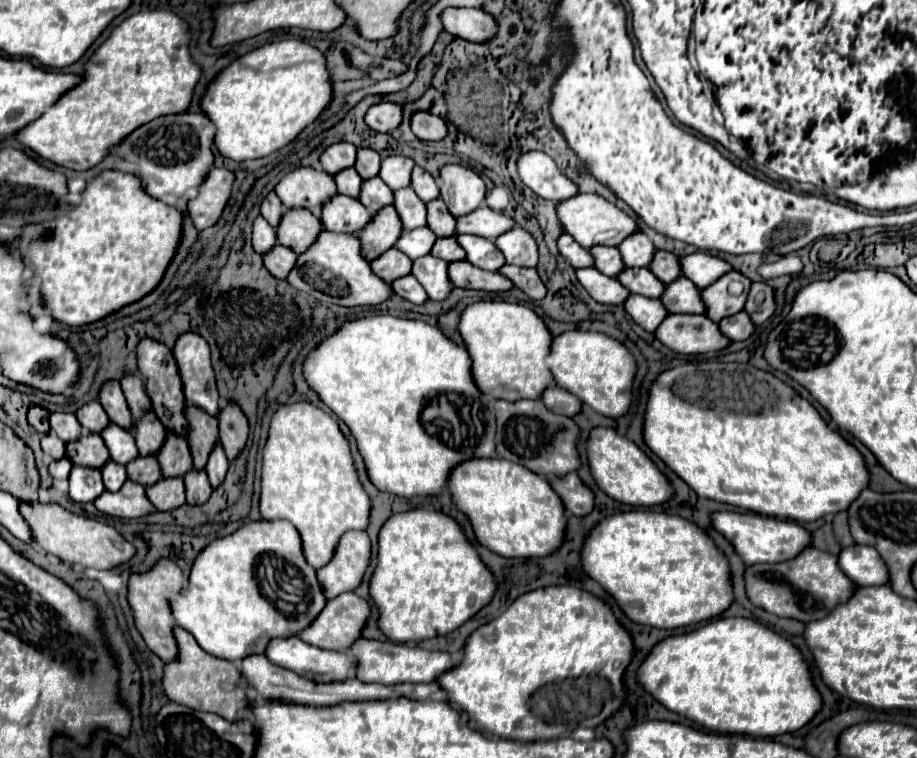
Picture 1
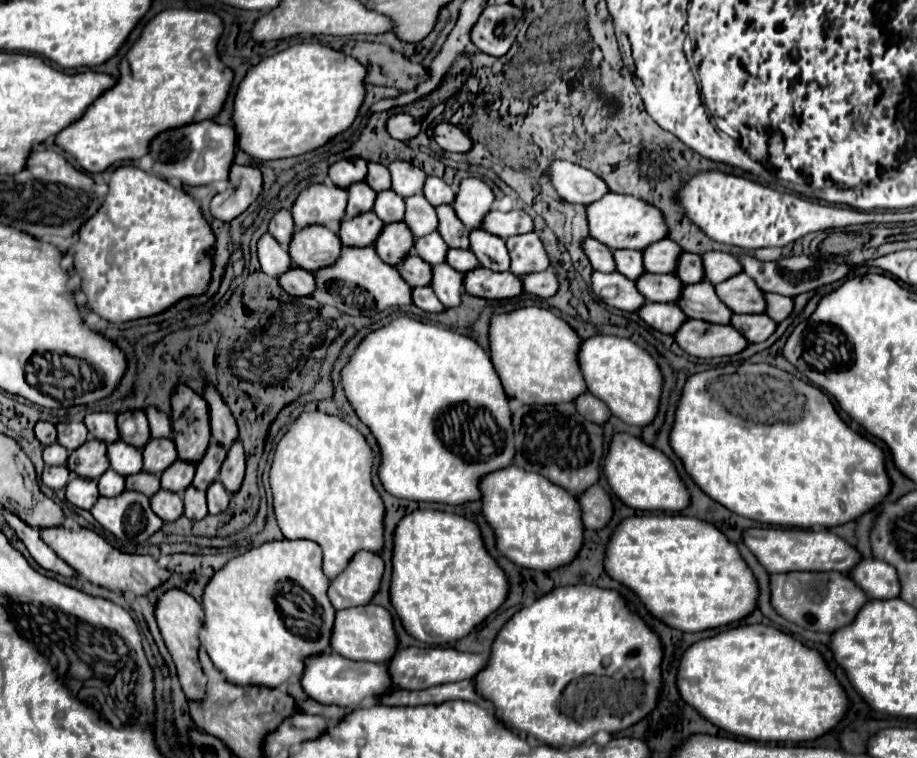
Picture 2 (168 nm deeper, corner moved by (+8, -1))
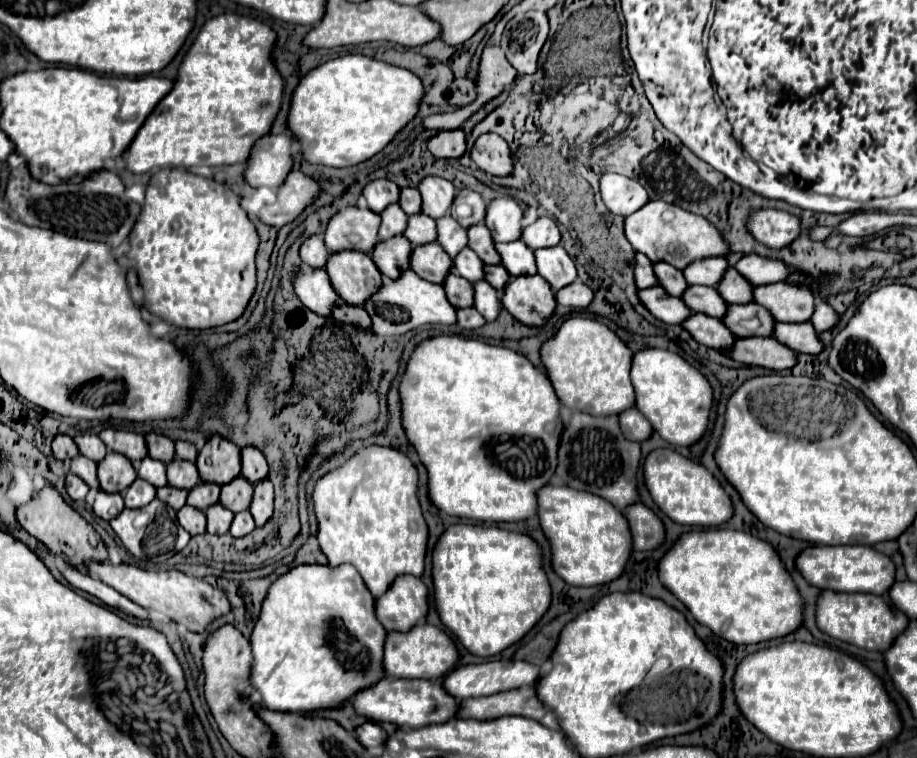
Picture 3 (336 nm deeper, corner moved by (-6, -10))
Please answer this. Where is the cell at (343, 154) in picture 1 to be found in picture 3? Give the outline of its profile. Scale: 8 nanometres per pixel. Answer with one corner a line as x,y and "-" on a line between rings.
374,180
364,188
364,198
372,212
380,214
386,210
386,206
398,202
400,188
390,180

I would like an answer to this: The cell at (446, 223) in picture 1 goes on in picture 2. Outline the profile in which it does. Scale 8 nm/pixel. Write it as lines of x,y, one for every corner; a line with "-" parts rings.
440,205
436,207
436,215
440,219
440,227
438,233
442,235
442,239
448,243
448,247
460,247
460,249
468,249
468,227
464,227
464,223
456,217
454,209
448,205

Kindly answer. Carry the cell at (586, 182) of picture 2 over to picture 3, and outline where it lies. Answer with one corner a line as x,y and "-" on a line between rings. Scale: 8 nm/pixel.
604,174
600,180
600,192
606,208
620,216
630,216
650,202
650,196
642,184
620,174

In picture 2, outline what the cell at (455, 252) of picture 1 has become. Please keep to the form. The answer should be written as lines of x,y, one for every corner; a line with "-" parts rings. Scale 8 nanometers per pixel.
448,249
446,251
446,263
460,273
466,273
466,271
478,267
474,253
468,249

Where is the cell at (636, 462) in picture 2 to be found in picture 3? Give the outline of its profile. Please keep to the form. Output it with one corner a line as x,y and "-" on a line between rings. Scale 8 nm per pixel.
654,450
644,466
646,474
646,486
654,498
654,502
664,510
674,522
688,524
688,526
722,526
728,522
734,514
732,498
726,494
724,486
718,482
718,478
708,472
702,464
670,450

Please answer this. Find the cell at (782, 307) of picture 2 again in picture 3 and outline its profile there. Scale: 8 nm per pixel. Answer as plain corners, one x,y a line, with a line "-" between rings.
818,298
816,300
816,310
814,310
812,318
810,318
810,322
814,324
814,328
818,332
830,330
830,328
834,328
838,324
838,320
840,320
840,316
836,314
836,310
832,306
828,306
822,298

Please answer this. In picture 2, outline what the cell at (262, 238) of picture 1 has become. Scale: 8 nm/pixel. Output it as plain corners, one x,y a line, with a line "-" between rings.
264,233
256,247
258,247
260,267
266,275
278,277
280,273
284,273
292,267
286,247
280,247
280,243
276,243
276,239
272,239
270,233

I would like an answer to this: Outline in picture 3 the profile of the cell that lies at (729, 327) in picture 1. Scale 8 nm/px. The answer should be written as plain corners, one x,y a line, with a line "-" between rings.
778,322
774,328
774,338
780,340
782,344
790,346
792,350
804,352
804,354
820,354
824,350
820,336
816,334
814,326
810,326
808,322
804,322
804,324

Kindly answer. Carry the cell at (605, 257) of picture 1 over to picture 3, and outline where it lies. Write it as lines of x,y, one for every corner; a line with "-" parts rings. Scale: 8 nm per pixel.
656,262
654,272
660,280
660,286
666,292
670,292
670,296
682,296
682,292
686,292
688,284
686,284
686,278
682,276
682,270
678,270
666,262

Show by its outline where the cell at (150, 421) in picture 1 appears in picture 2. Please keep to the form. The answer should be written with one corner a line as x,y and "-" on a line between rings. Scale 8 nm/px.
168,437
150,439
142,449
142,457
144,457
144,471
148,473
162,473
168,465
172,465
178,459
176,447

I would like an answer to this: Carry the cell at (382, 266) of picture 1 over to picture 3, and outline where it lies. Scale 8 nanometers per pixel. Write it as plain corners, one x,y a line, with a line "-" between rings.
450,274
444,282
444,290
446,290
448,300
456,308
466,308
466,306
472,306
472,302
474,302
474,284
462,276

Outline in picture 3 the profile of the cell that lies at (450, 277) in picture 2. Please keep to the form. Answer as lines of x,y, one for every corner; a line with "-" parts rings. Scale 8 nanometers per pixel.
486,280
474,282
474,308
478,308
478,312
482,312
488,322
494,322
502,310
500,292
492,288

